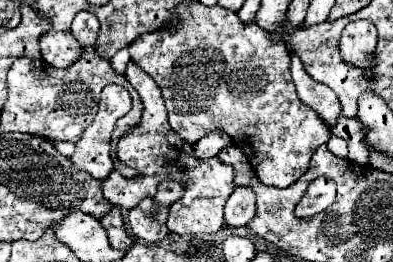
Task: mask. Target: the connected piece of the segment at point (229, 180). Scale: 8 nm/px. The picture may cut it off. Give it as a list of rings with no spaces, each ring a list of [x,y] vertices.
[[[135,62],[127,64],[125,70],[127,82],[139,92],[143,102],[143,116],[137,126],[133,126],[125,136],[121,136],[117,144],[117,158],[133,168],[139,166],[139,176],[125,178],[119,172],[111,172],[109,178],[103,182],[103,198],[123,210],[135,208],[143,198],[155,196],[157,186],[167,180],[177,180],[183,186],[183,196],[171,204],[171,216],[169,216],[169,230],[181,236],[189,234],[215,234],[223,226],[223,208],[231,192],[235,190],[235,170],[229,164],[223,164],[219,156],[199,160],[195,156],[195,148],[187,148],[191,144],[179,140],[179,134],[169,126],[167,111],[159,86],[153,82],[153,78],[143,72]]]

